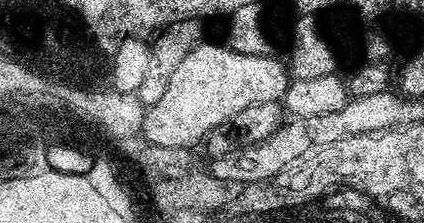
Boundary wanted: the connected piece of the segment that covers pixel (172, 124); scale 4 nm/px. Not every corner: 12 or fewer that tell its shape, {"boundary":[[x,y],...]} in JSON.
{"boundary":[[195,47],[144,110],[149,145],[184,150],[280,102],[290,70]]}

